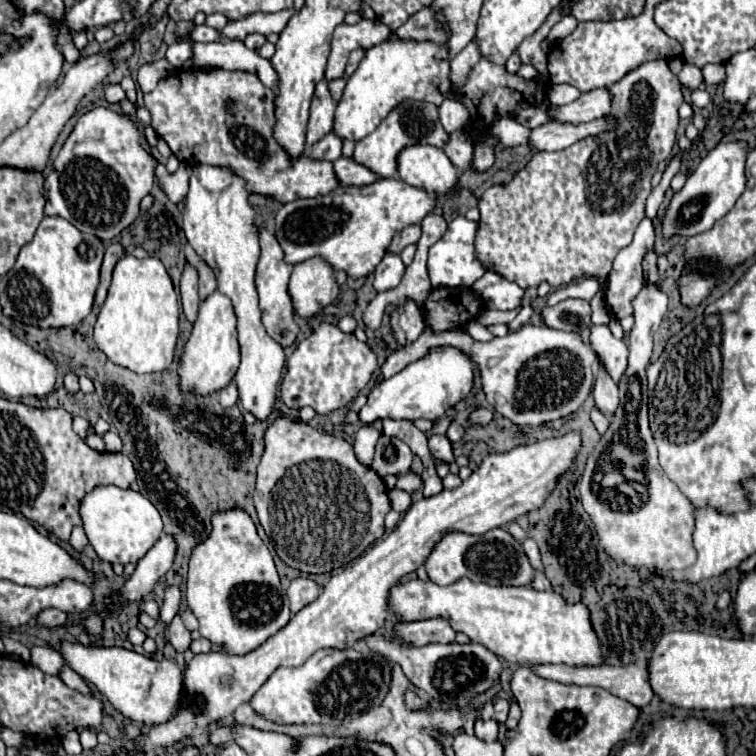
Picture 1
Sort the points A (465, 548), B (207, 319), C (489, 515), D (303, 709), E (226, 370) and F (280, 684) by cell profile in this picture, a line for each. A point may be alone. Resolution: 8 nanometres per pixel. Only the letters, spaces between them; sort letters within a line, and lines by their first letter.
A
B E
C
D F

